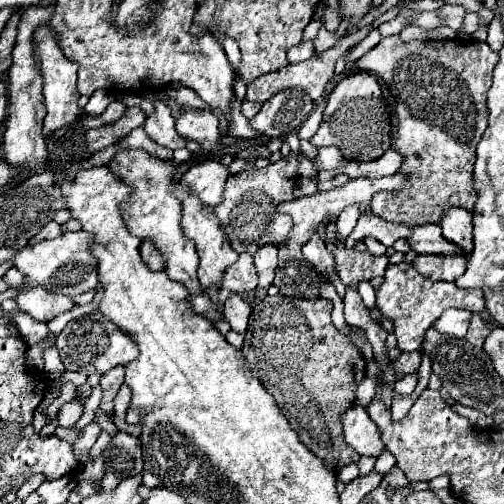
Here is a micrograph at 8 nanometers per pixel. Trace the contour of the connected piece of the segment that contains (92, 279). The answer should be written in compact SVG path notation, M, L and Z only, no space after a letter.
M76 231L76 233L62 233L54 239L44 239L34 245L28 245L26 249L18 251L14 257L14 265L18 271L26 275L26 287L30 285L40 285L52 293L62 293L66 297L76 297L86 291L92 291L98 281L96 273L96 261L94 255L90 253L86 233Z

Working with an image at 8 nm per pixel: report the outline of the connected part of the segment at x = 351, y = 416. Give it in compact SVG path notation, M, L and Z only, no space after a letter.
M352 405L342 415L342 431L344 441L360 455L378 457L386 449L380 439L380 429L376 427L376 423L370 419L362 405Z

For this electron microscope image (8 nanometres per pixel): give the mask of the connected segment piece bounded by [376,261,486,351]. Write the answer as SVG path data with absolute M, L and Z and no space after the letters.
M398 263L390 265L384 273L384 283L376 289L376 307L382 311L384 317L392 317L394 321L394 335L398 349L402 351L422 351L422 337L428 327L450 307L454 309L468 309L472 313L482 313L486 307L484 295L480 289L460 289L448 281L432 281L422 277L412 263Z

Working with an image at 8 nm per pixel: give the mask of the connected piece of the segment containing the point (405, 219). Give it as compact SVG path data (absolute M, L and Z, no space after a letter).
M399 35L382 39L374 49L370 49L360 61L358 69L376 75L382 81L388 81L392 93L396 95L396 117L398 117L398 137L394 139L394 149L406 157L402 173L408 175L402 193L378 193L372 201L372 211L390 221L402 225L424 225L440 223L442 213L450 207L462 207L466 211L474 209L474 161L476 145L488 125L486 113L486 93L492 85L492 69L498 61L498 53L488 47L488 43L478 41L420 41L403 42Z

